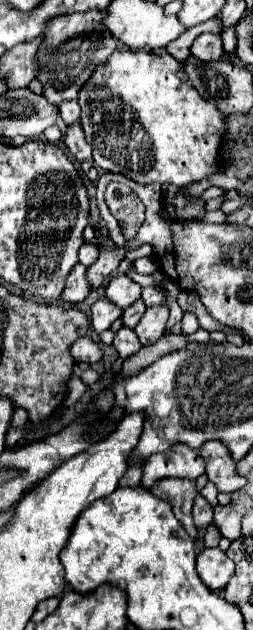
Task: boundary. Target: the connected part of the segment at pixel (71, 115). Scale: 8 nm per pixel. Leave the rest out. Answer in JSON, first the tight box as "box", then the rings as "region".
{"box":[59,100,81,124],"region":[[[65,100],[59,104],[59,116],[63,118],[65,124],[79,122],[79,114],[81,114],[81,110],[79,110],[77,100]]]}

